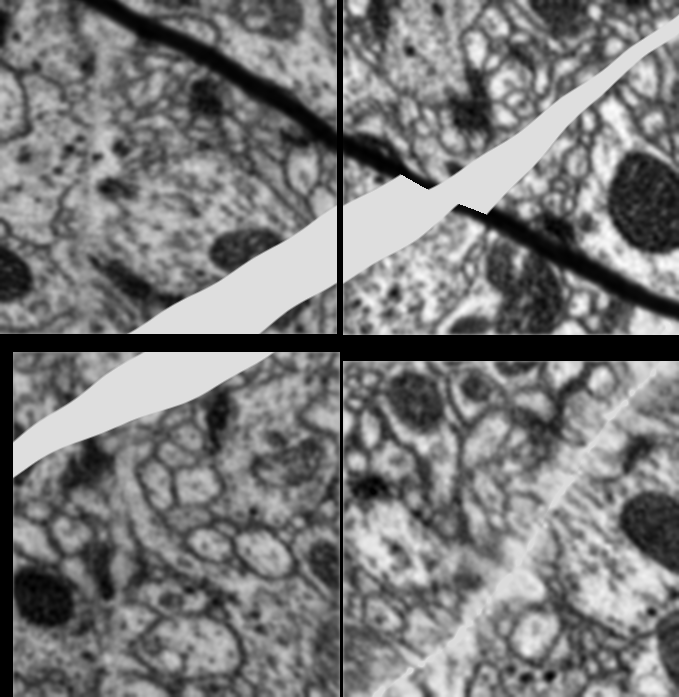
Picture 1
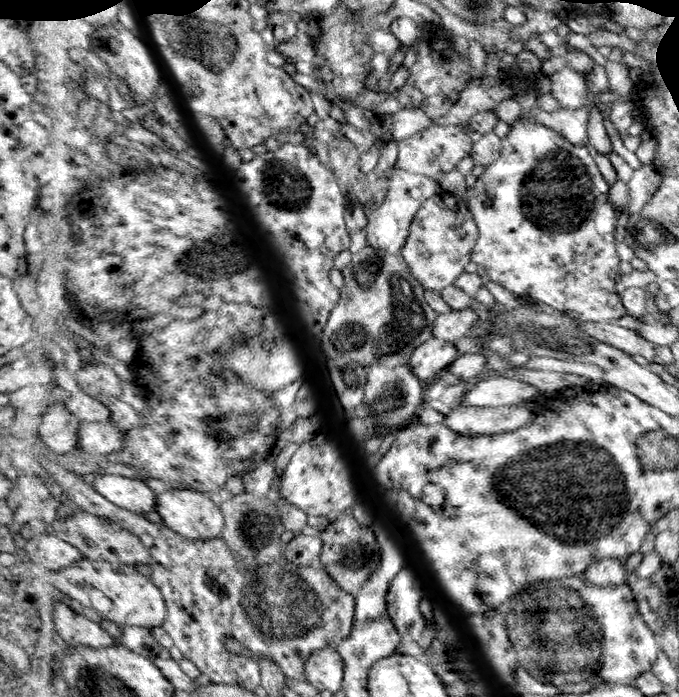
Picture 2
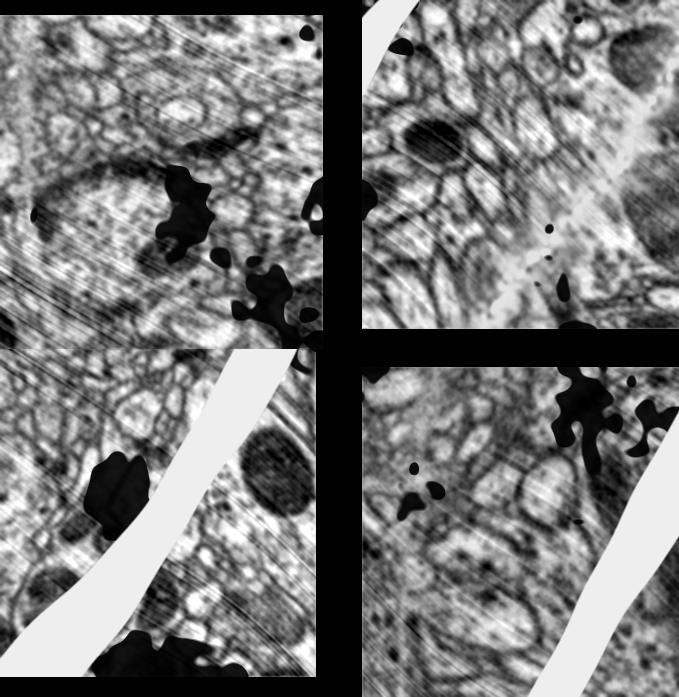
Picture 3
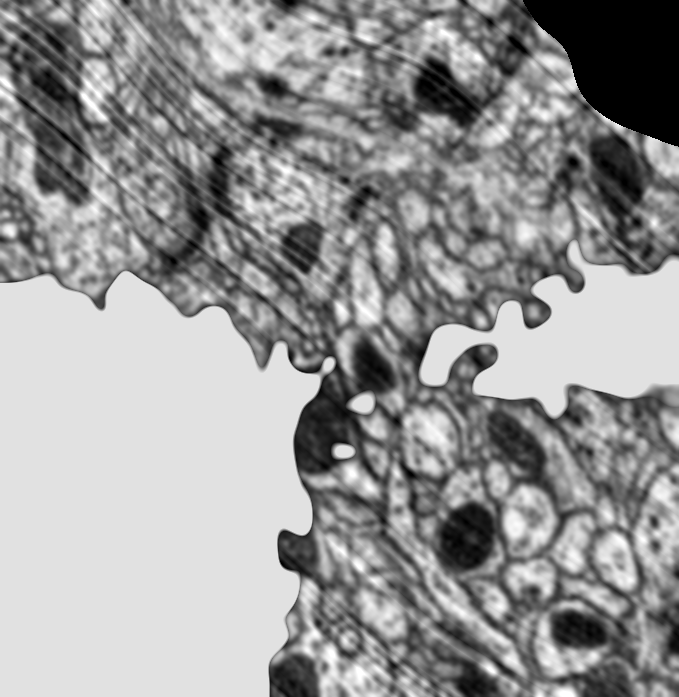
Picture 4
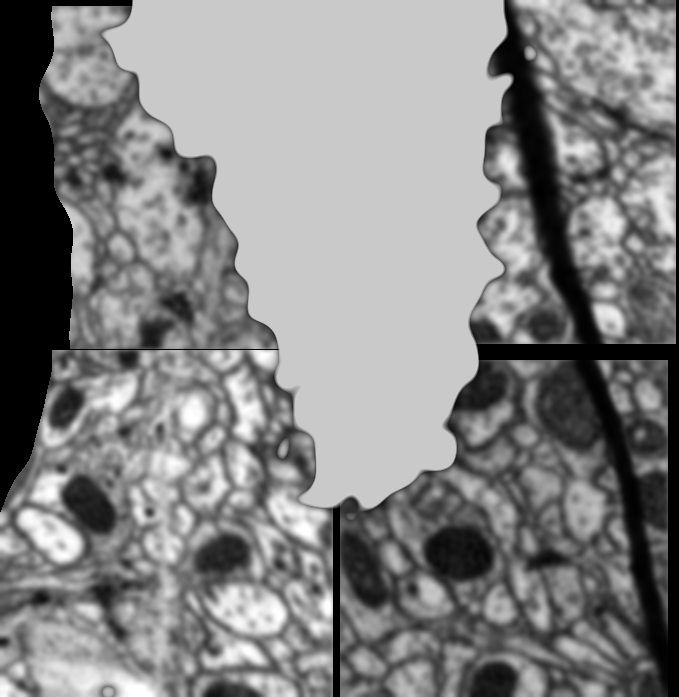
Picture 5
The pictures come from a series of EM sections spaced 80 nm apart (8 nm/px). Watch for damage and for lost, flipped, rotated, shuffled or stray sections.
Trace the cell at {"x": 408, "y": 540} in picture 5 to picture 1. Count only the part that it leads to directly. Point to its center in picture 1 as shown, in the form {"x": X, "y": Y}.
{"x": 434, "y": 635}

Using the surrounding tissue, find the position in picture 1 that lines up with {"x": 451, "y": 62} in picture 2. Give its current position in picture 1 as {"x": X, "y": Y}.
{"x": 535, "y": 58}

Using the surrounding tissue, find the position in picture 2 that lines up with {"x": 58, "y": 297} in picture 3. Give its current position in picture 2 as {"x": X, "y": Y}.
{"x": 60, "y": 298}

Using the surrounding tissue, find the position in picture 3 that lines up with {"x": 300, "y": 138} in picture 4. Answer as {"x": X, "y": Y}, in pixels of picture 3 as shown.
{"x": 54, "y": 238}

